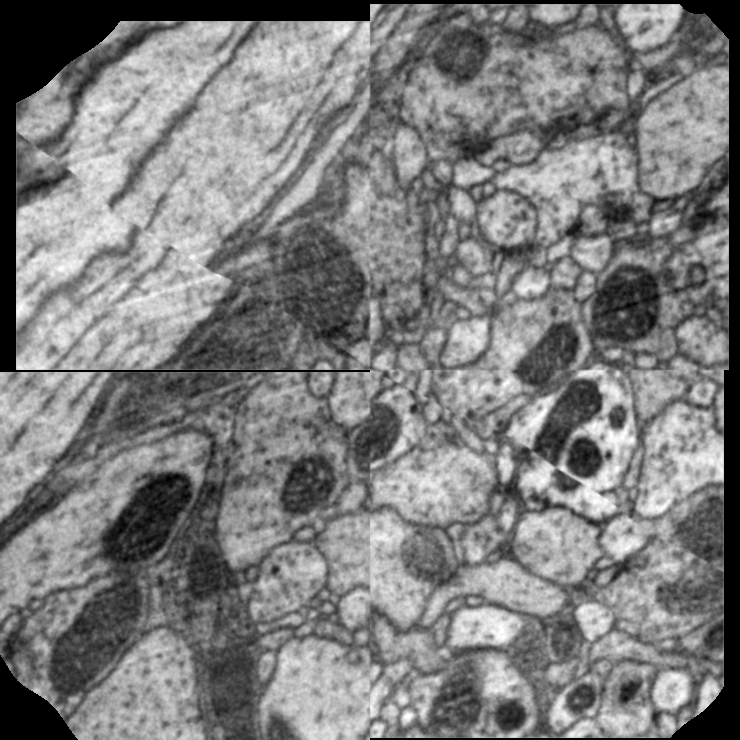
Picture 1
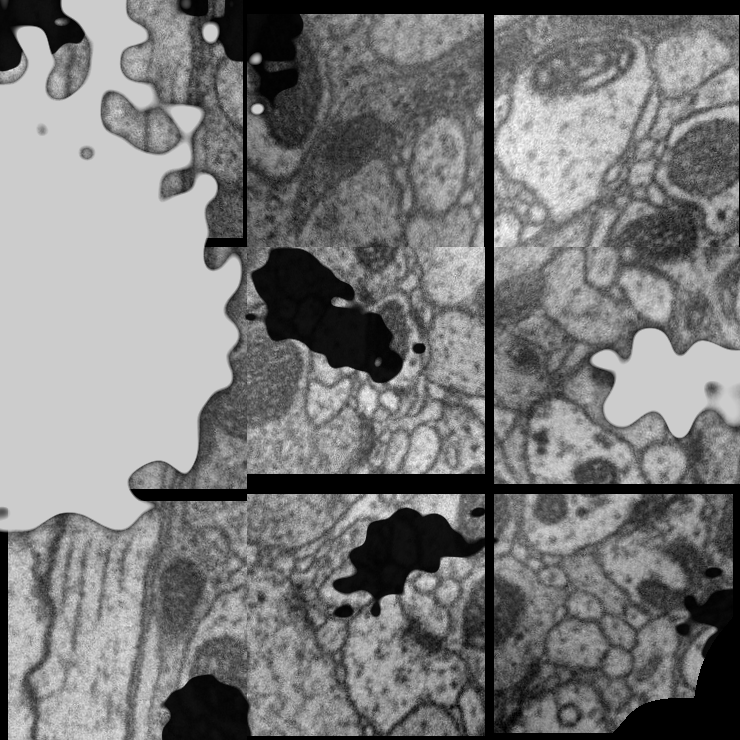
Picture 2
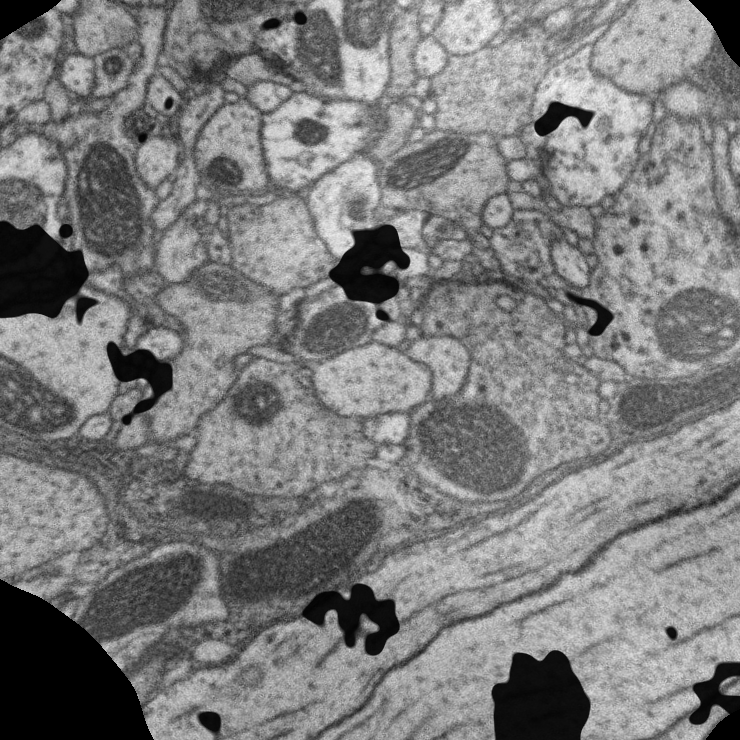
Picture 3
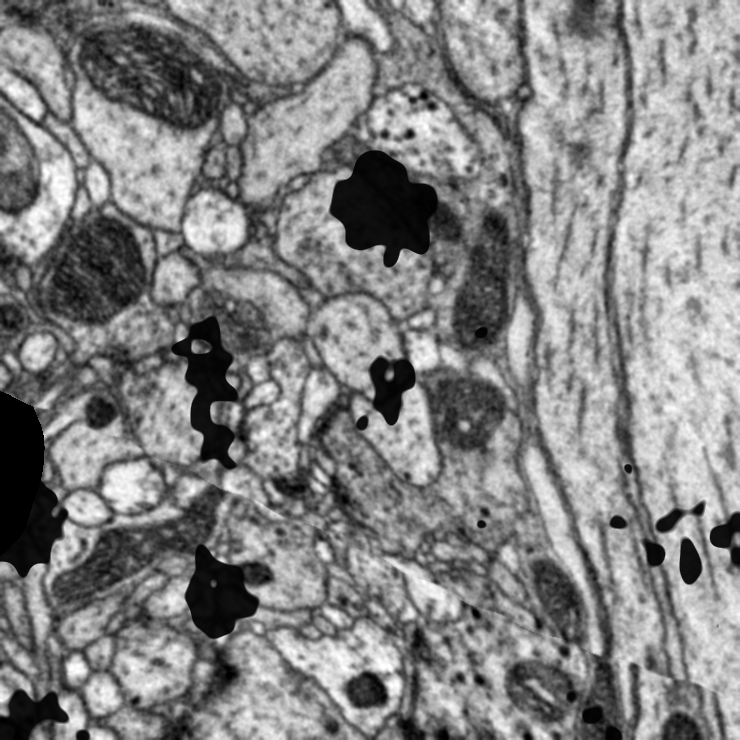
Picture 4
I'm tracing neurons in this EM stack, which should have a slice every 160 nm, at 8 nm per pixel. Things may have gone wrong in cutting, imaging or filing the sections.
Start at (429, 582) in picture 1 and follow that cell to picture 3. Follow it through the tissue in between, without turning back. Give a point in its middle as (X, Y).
(226, 315)

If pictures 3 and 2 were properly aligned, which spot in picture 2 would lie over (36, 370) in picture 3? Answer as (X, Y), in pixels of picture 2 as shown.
(578, 109)

